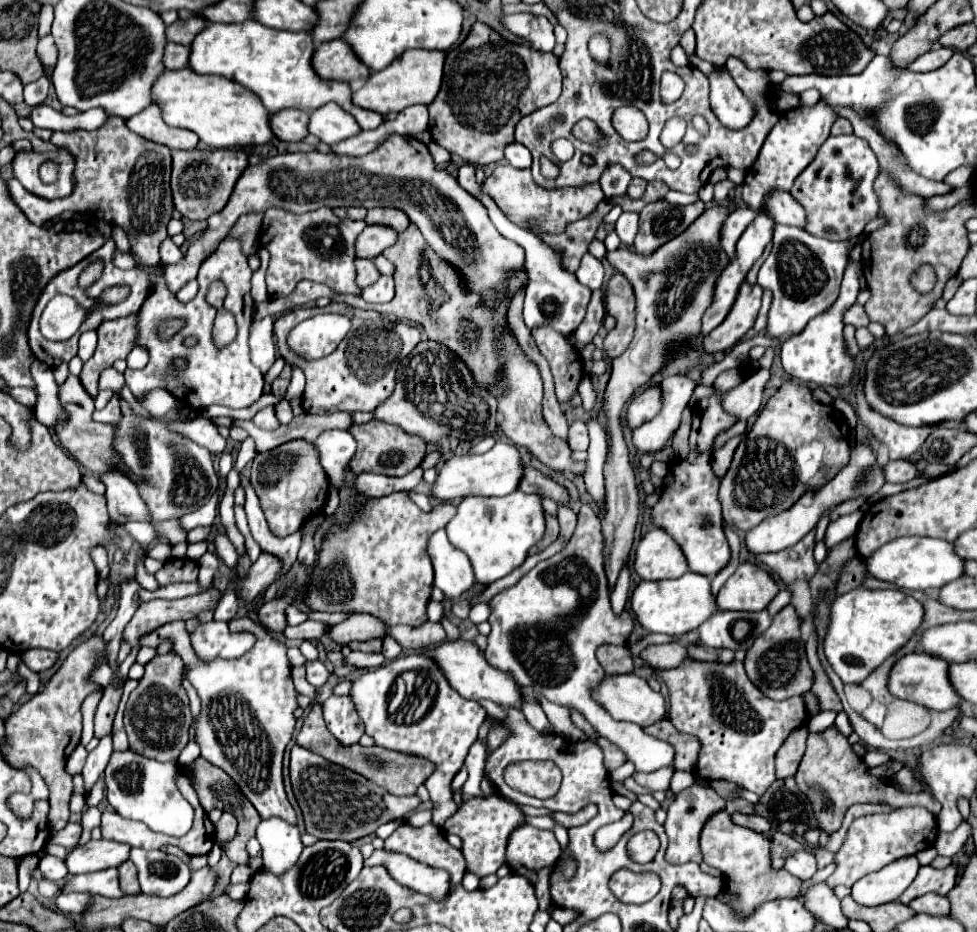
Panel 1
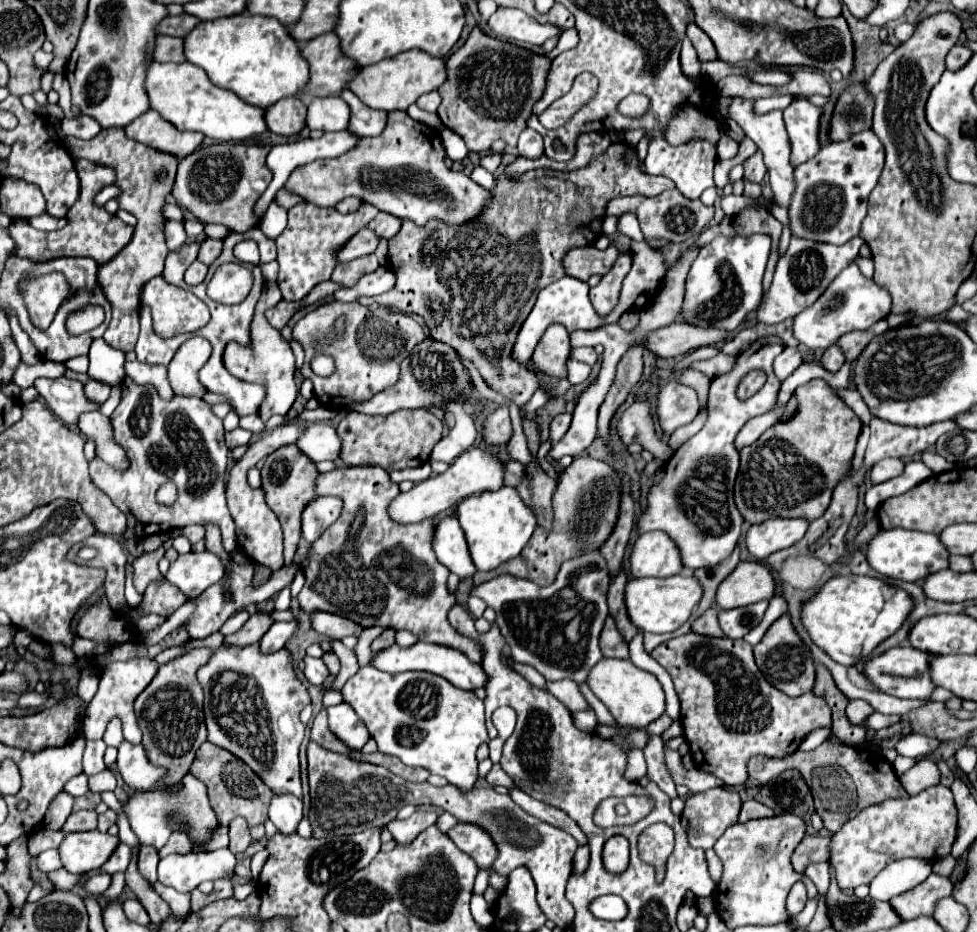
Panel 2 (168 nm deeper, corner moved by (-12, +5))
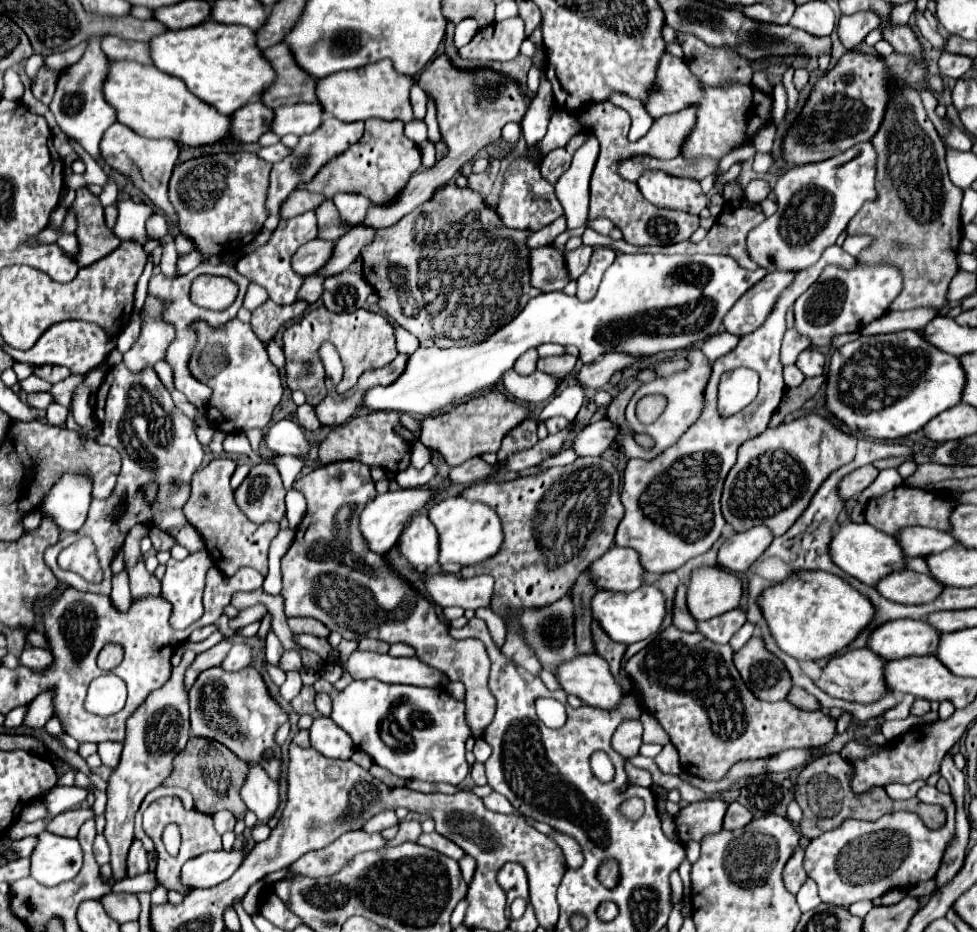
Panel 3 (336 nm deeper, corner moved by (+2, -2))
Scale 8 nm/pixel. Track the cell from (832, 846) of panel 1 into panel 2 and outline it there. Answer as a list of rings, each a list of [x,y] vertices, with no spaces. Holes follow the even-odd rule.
[[[805,835],[791,855],[791,865],[795,867],[795,871],[803,873],[807,861],[829,861],[829,843],[829,837]]]

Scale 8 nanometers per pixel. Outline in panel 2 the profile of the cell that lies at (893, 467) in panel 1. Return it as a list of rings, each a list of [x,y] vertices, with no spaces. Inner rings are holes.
[[[883,459],[873,465],[869,479],[871,479],[871,483],[889,481],[893,477],[899,477],[903,473],[903,467],[905,467],[905,463],[901,459]]]

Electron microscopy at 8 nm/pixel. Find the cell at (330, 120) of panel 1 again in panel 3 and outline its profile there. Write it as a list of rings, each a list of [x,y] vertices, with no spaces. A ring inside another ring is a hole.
[[[319,102],[285,104],[285,106],[279,106],[273,110],[271,130],[277,136],[285,136],[285,134],[303,136],[303,134],[315,132],[319,128],[321,116],[323,116],[323,110],[321,110]]]

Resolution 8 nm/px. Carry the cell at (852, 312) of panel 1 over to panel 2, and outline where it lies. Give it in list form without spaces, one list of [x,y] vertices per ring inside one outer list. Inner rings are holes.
[[[851,263],[839,277],[835,277],[831,289],[819,297],[811,309],[805,309],[795,321],[793,321],[793,337],[805,345],[807,349],[825,349],[825,345],[833,345],[841,335],[855,331],[855,329],[869,329],[873,323],[885,319],[891,309],[891,297],[887,291],[879,289],[875,281],[865,279],[861,275],[857,263]]]

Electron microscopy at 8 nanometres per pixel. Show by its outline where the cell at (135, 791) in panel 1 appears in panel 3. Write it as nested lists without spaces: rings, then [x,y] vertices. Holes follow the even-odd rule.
[[[101,742],[97,754],[101,756],[105,766],[115,768],[119,764],[119,758],[121,758],[121,744],[119,742]]]

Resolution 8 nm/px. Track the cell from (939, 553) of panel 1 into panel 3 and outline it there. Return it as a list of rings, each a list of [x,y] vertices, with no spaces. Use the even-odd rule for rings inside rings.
[[[851,520],[841,522],[839,530],[833,534],[833,538],[829,542],[829,556],[835,566],[839,566],[843,572],[847,572],[849,576],[853,576],[859,582],[869,584],[869,586],[877,584],[877,580],[881,580],[881,576],[887,576],[889,572],[905,568],[903,566],[905,554],[901,552],[897,540],[893,536],[873,528],[867,522],[863,522],[863,524],[857,524]]]

